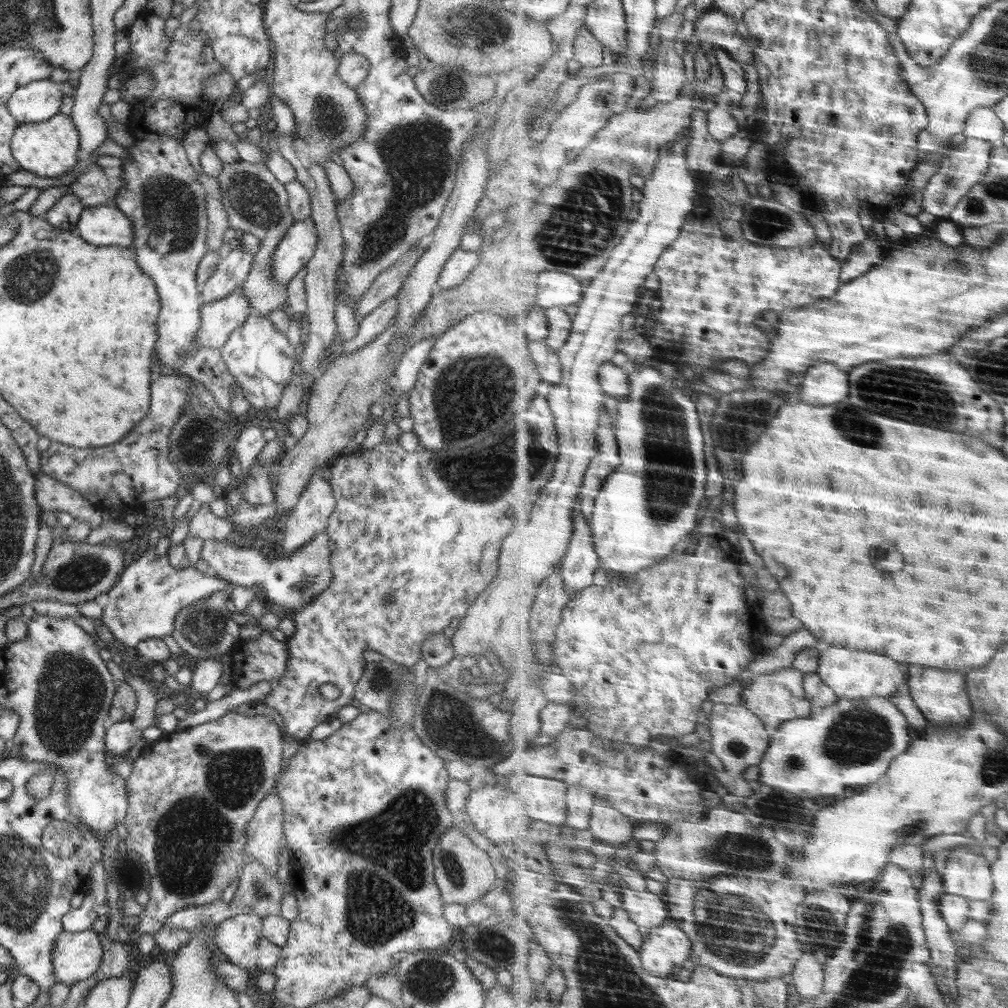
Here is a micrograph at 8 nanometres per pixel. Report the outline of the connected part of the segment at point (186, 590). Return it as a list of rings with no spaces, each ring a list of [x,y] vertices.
[[[164,536],[157,544],[137,555],[122,571],[120,580],[107,592],[108,604],[104,606],[101,620],[124,647],[135,648],[148,638],[160,638],[174,632],[176,614],[181,608],[190,607],[212,593],[232,587],[231,608],[241,622],[255,622],[248,617],[245,609],[254,600],[252,586],[233,586],[225,580],[192,569],[174,568],[169,561],[170,541]]]

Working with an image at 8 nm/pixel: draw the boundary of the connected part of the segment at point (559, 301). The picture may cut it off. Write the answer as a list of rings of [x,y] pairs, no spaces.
[[[542,272],[539,276],[538,304],[544,308],[572,306],[584,296],[584,284],[564,272]]]

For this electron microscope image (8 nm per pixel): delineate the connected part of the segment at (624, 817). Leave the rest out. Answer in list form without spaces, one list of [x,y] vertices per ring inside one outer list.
[[[599,798],[594,805],[589,830],[599,842],[625,845],[634,836],[634,820],[606,799]]]

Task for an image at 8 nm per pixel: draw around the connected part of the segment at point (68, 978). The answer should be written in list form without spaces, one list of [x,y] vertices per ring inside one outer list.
[[[91,928],[82,932],[63,930],[52,951],[54,974],[71,987],[90,978],[100,968],[102,957],[99,934]]]

